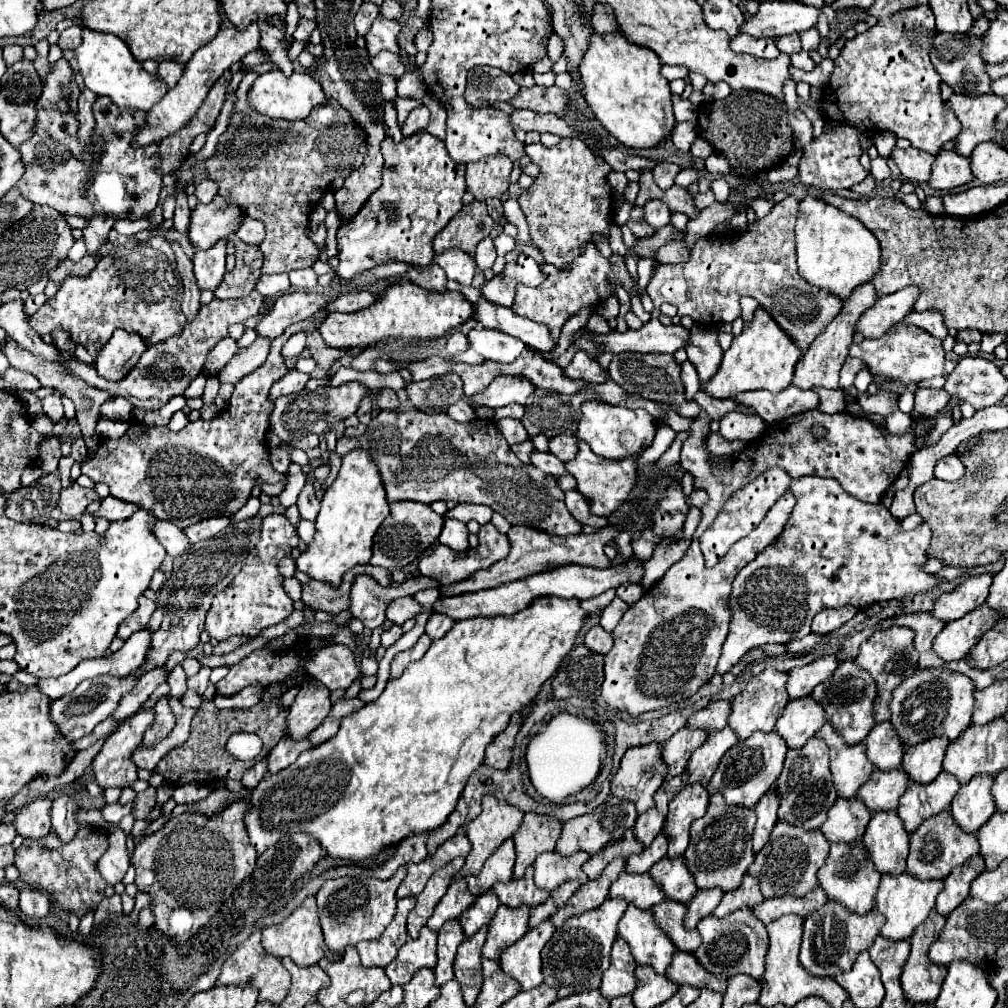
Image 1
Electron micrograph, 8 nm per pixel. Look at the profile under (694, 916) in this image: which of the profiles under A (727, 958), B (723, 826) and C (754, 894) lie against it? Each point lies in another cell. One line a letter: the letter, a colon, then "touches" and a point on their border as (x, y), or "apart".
A: touches (701, 919)
B: touches (712, 888)
C: touches (718, 904)

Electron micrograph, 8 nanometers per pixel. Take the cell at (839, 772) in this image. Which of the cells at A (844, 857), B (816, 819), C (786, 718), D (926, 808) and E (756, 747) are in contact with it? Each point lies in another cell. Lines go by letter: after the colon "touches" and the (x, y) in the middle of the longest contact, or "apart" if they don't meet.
A: apart
B: touches (828, 764)
C: touches (820, 728)
D: apart
E: apart

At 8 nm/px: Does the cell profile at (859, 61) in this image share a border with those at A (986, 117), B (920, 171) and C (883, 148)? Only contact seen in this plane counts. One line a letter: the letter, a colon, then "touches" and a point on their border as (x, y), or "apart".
A: touches (955, 118)
B: touches (922, 150)
C: touches (887, 131)

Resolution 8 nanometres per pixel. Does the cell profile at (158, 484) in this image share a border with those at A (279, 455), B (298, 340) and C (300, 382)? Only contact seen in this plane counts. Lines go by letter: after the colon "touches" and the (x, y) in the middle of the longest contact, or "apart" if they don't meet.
A: touches (272, 465)
B: touches (284, 344)
C: touches (273, 385)

